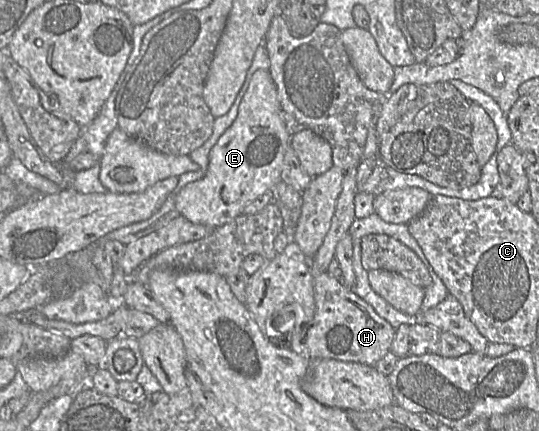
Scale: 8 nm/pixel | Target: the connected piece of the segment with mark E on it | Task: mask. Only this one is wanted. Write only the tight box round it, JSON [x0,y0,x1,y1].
[175,69,292,228]

